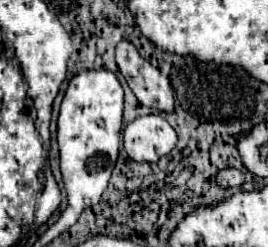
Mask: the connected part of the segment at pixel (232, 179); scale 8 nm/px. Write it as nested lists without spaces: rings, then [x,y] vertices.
[[[227,167],[227,169],[217,173],[217,185],[221,185],[221,187],[237,187],[243,181],[245,181],[243,173],[239,169],[233,169],[233,167]]]

